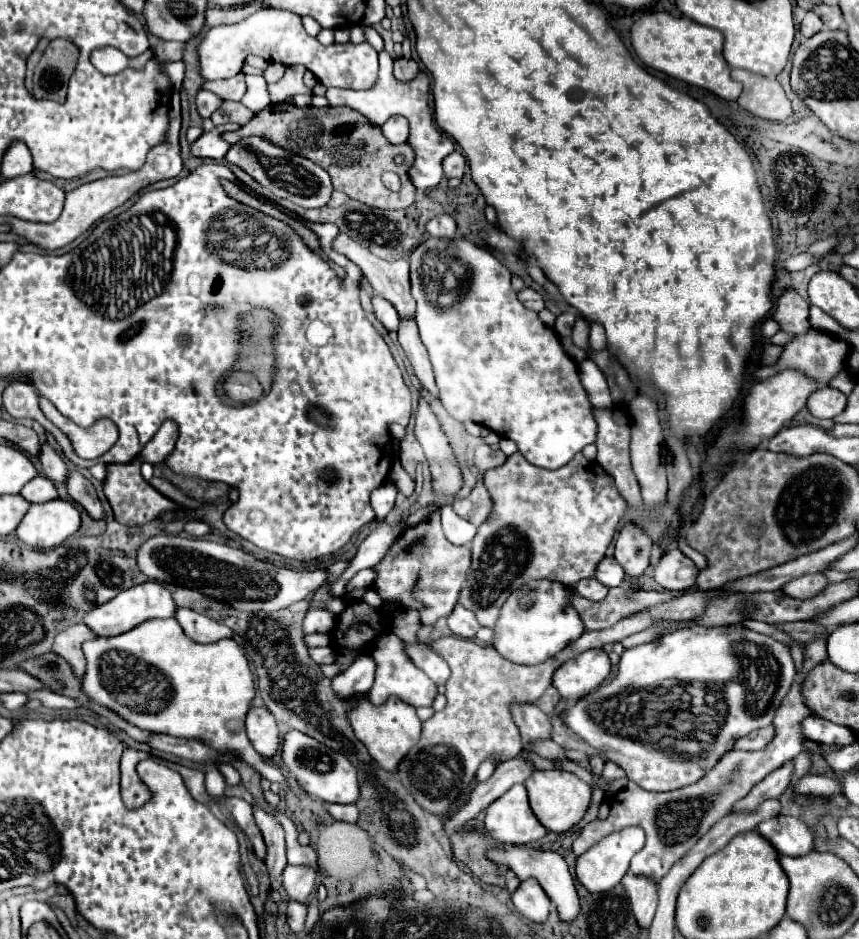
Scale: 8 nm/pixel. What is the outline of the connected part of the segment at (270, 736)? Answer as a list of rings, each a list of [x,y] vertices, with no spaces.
[[[251,708],[247,712],[245,726],[251,744],[259,754],[271,758],[279,750],[281,734],[273,714],[267,708]]]

